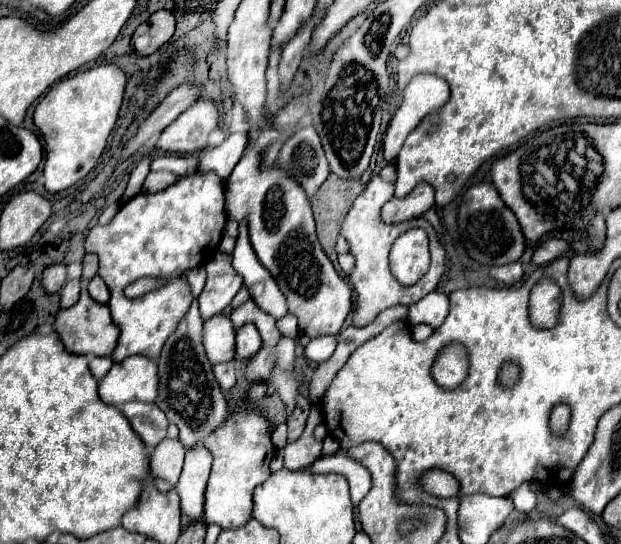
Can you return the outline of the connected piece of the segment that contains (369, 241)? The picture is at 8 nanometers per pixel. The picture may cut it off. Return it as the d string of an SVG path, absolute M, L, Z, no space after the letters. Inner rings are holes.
M379 175L373 177L367 183L367 187L359 193L355 203L351 205L351 209L349 209L349 213L347 213L345 221L343 221L343 227L341 227L341 235L349 243L349 253L355 257L355 267L349 273L349 283L355 287L355 293L357 293L357 309L355 309L355 317L353 317L353 325L355 327L369 325L387 307L393 307L393 305L407 305L409 307L409 305L417 303L419 299L423 299L427 293L435 291L435 241L439 241L437 233L423 217L417 217L417 219L411 219L411 221L403 221L403 223L385 223L381 219L381 207L385 205L385 201L389 201L391 195L393 195L393 185L383 181ZM409 227L421 227L429 235L429 241L431 241L431 247L429 247L429 251L431 251L429 275L433 279L421 279L413 287L401 287L393 279L393 275L389 273L387 255L389 255L389 249L391 249L395 237L405 233Z

